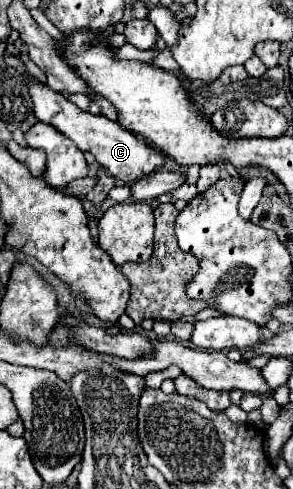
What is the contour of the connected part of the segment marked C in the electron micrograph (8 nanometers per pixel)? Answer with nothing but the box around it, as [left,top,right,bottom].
[24,76,166,184]

